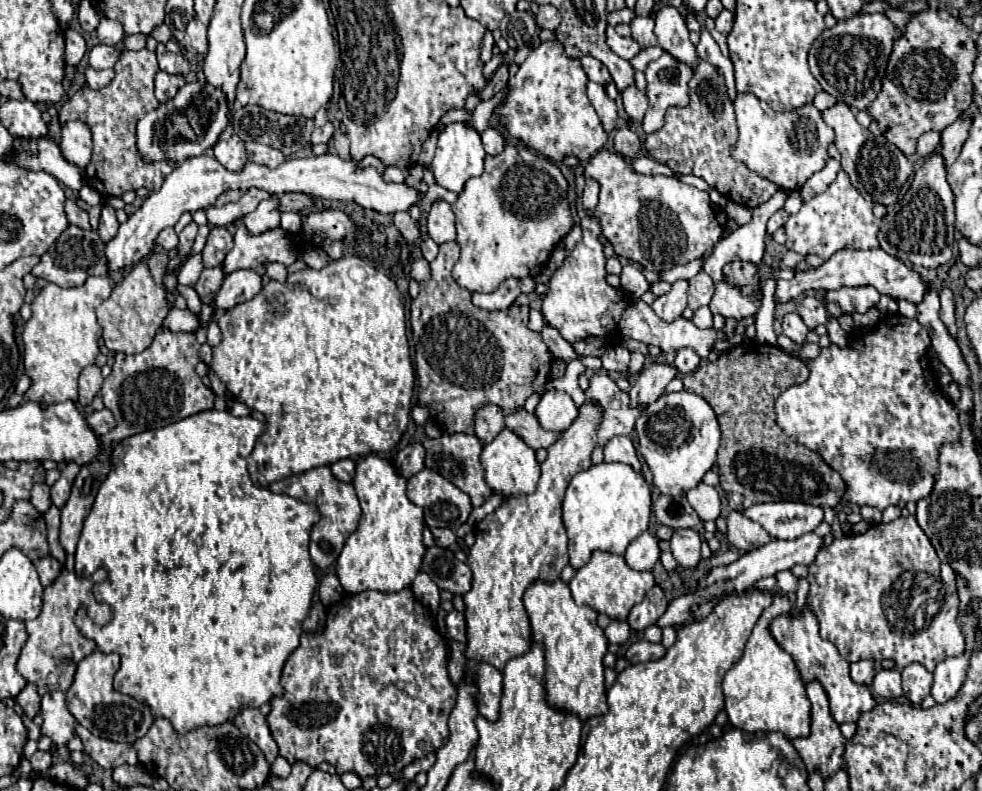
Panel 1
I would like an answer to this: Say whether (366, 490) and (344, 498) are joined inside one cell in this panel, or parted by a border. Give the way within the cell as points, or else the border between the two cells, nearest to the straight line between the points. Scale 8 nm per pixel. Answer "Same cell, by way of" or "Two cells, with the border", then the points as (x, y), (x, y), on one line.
Two cells, with the border (335, 566), (346, 539), (352, 533), (355, 533), (362, 516), (362, 508), (352, 482)

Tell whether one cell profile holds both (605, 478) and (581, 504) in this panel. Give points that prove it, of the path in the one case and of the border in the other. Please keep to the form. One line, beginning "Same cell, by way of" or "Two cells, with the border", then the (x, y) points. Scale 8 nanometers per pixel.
Same cell, by way of (594, 489)

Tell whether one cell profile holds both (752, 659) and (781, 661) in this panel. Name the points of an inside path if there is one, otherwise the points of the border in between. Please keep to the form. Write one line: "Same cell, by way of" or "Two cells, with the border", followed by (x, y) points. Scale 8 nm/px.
Same cell, by way of (767, 655)

